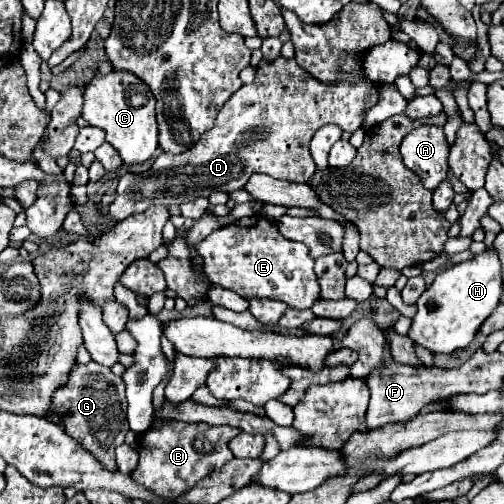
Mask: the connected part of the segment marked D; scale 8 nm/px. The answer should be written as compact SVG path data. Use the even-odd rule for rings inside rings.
M276 58L272 62L262 60L256 68L256 78L252 84L242 86L218 112L216 124L212 130L204 132L196 146L186 150L184 154L160 154L154 160L150 172L144 174L124 174L118 182L116 200L110 204L110 216L114 220L124 220L126 216L148 210L150 206L172 206L192 202L200 196L210 196L212 192L234 192L246 186L246 180L252 174L268 174L276 180L290 182L308 182L314 176L314 160L310 156L310 140L314 132L326 124L336 124L342 130L354 134L360 128L366 96L370 94L372 82L350 76L350 82L338 82L326 86L312 78L304 68L300 68L294 60Z

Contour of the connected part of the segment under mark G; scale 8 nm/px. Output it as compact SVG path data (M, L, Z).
M90 362L86 366L76 364L70 372L68 384L60 388L52 398L56 412L66 412L66 434L72 436L82 448L86 448L104 468L110 468L110 472L116 472L114 462L114 450L124 442L124 436L128 432L126 424L126 396L124 396L124 384L122 378L112 374L110 368L104 368L96 362Z

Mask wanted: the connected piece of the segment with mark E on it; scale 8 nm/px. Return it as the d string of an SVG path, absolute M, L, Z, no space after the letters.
M260 214L234 220L232 224L212 232L198 244L196 252L204 260L204 272L210 282L232 290L242 298L272 298L296 310L308 310L314 306L314 300L318 300L320 288L308 248L286 240L274 222Z

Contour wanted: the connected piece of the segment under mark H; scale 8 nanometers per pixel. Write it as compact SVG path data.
M496 250L482 252L474 260L446 268L436 276L432 286L418 298L418 312L412 320L408 336L414 344L430 350L432 354L452 354L454 350L466 348L482 322L500 304L502 276L500 260Z

